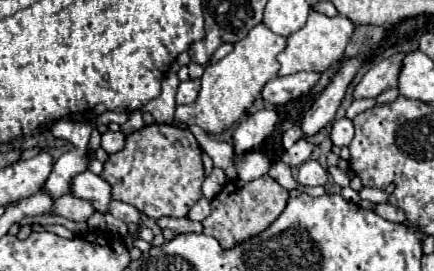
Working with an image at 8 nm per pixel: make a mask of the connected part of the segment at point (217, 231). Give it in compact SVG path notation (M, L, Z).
M262 175L250 183L236 183L234 179L224 185L224 189L212 199L212 213L202 221L204 233L218 239L222 247L230 249L234 243L242 243L258 233L262 233L288 203L288 191L280 187L272 177Z

